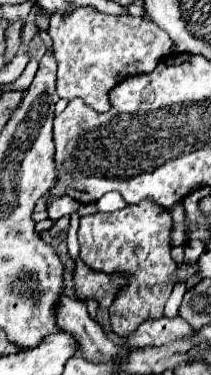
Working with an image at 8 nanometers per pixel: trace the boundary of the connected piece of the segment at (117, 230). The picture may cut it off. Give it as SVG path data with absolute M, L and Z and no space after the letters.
M143 201L139 205L127 205L115 213L95 213L81 217L79 223L79 245L81 261L93 271L103 273L125 273L129 285L119 291L117 299L109 307L111 329L119 337L131 335L143 321L159 319L163 315L165 301L171 295L169 277L177 269L171 259L171 233L173 219L167 209L155 205L153 201Z

